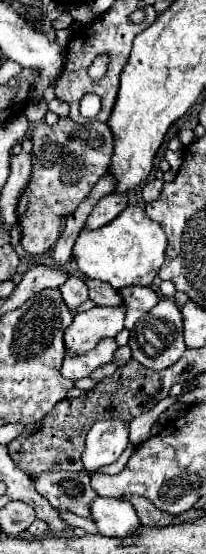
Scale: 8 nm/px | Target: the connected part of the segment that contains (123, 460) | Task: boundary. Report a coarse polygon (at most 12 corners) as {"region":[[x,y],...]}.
{"region":[[129,442],[116,462],[95,472],[116,475],[123,470],[137,445]]}

